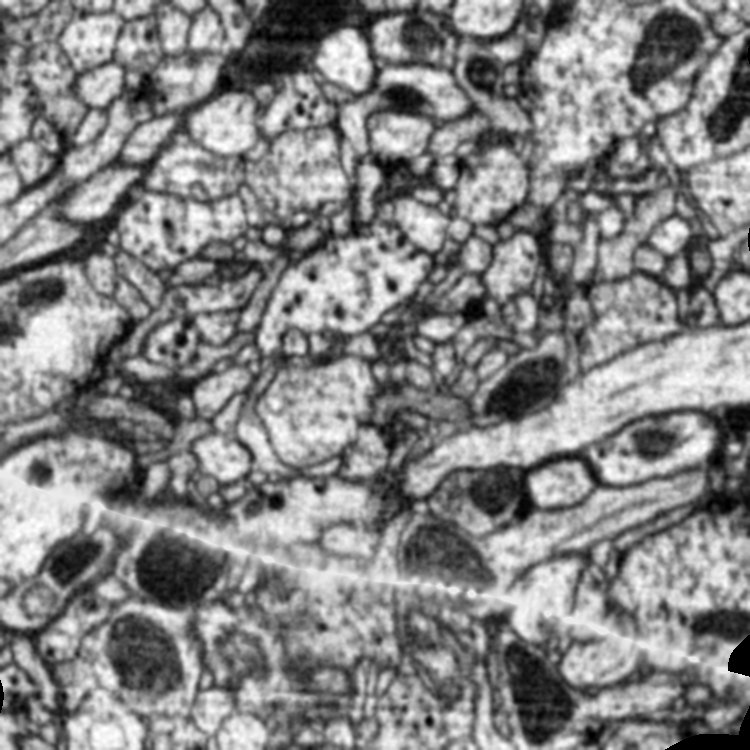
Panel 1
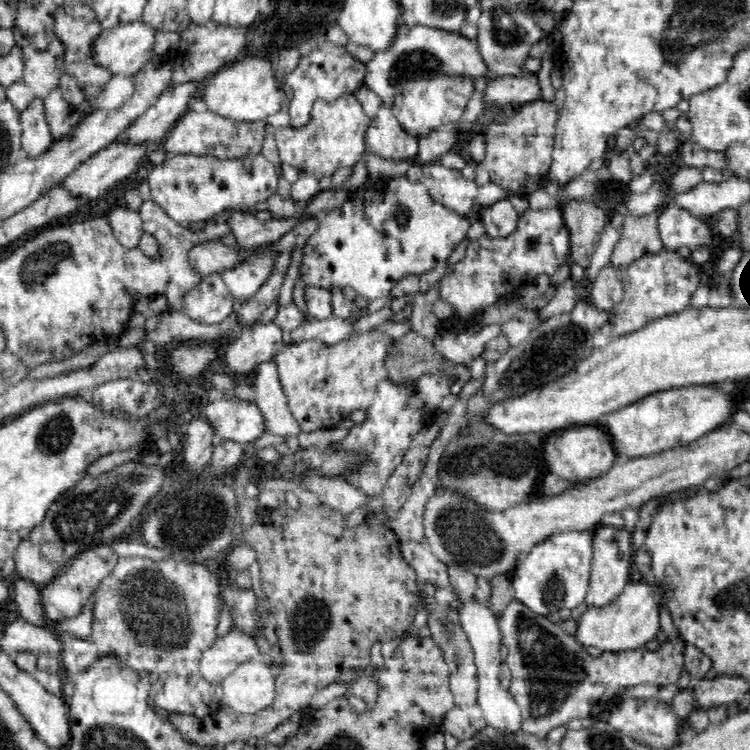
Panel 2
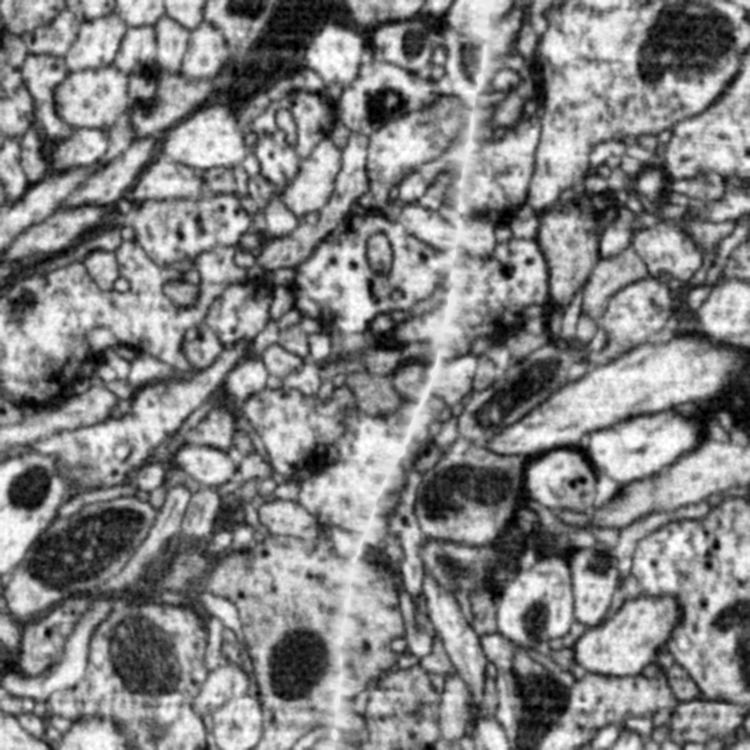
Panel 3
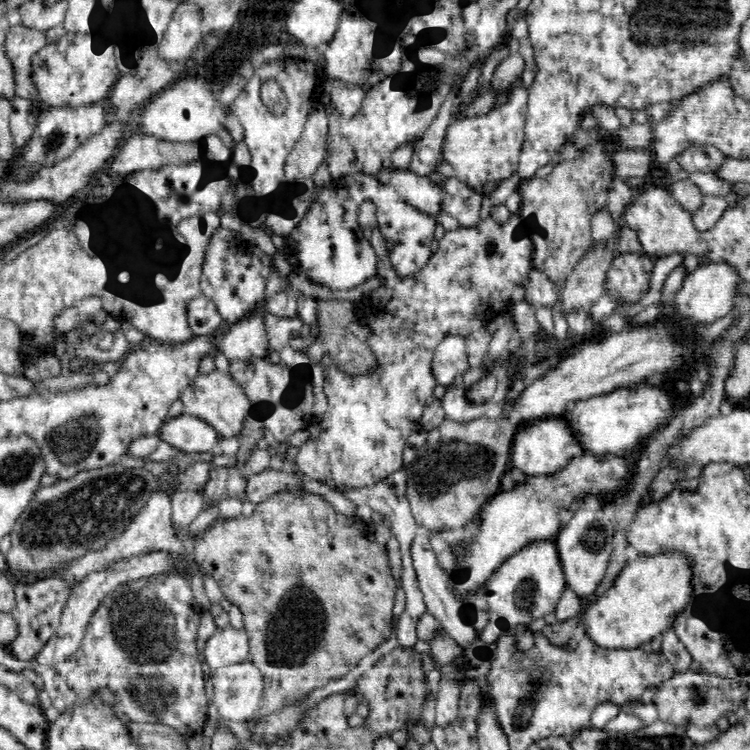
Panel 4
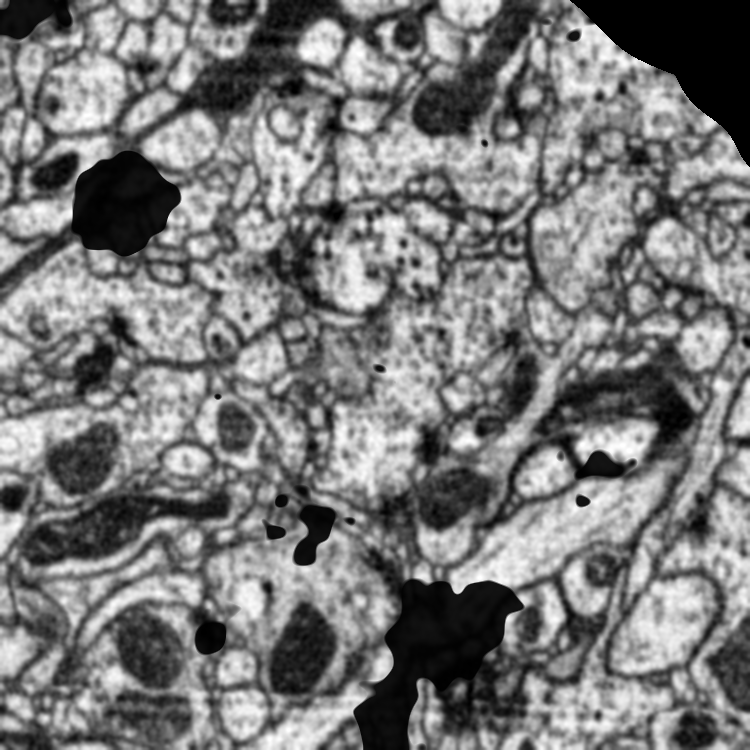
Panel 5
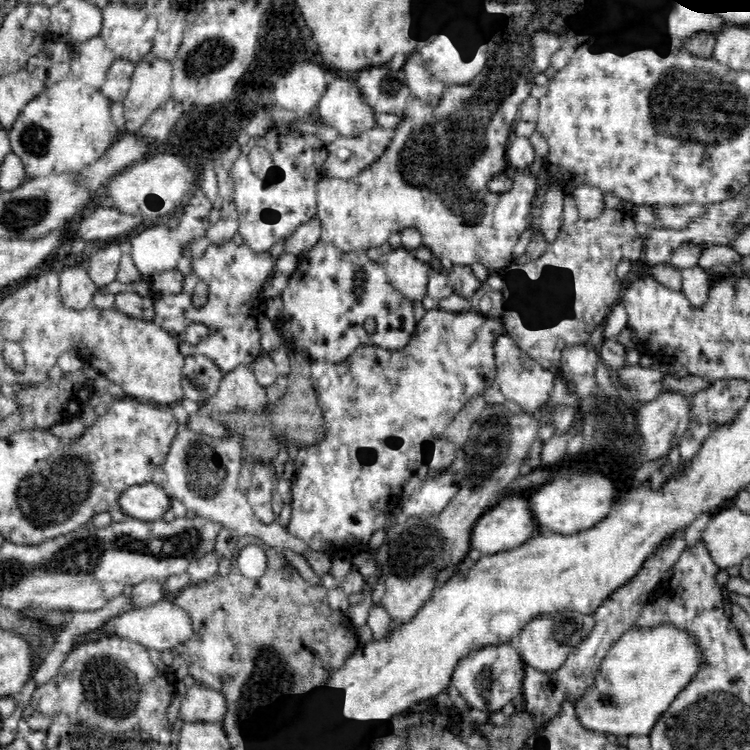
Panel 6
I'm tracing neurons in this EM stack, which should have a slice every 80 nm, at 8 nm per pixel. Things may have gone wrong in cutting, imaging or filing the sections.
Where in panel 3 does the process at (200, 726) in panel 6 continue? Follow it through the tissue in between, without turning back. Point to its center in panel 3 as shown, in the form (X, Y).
(238, 723)

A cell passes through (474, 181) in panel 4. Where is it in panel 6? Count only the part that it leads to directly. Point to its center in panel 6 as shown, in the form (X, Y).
(433, 178)

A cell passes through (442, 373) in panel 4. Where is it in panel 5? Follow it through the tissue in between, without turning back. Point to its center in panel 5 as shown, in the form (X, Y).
(464, 395)

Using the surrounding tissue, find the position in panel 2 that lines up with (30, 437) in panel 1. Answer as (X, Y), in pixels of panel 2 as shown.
(54, 395)

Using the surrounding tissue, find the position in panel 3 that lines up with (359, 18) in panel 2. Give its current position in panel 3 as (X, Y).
(332, 60)

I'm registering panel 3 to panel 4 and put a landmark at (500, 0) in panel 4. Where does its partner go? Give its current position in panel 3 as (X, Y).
(516, 25)

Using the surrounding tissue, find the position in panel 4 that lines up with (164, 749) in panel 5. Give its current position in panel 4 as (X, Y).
(161, 724)

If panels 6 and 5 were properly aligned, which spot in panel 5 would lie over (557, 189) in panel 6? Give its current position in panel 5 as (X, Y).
(575, 130)

